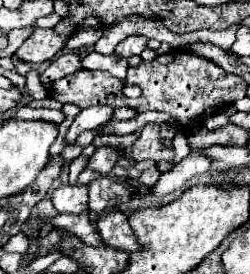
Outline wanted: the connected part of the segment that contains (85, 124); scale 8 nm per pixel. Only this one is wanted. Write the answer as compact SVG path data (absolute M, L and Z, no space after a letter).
M92 106L92 108L82 110L74 118L74 122L66 134L66 140L72 144L82 130L94 130L94 128L106 124L112 118L112 112L114 112L114 106Z

